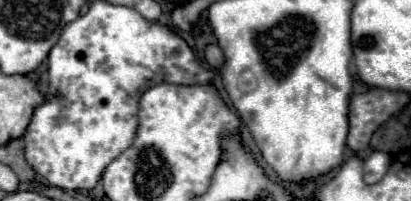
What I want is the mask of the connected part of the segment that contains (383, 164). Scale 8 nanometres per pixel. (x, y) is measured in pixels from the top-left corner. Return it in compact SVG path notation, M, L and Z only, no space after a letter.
M374 151L364 161L364 181L366 183L378 183L386 175L390 165L392 165L392 155L390 153Z

